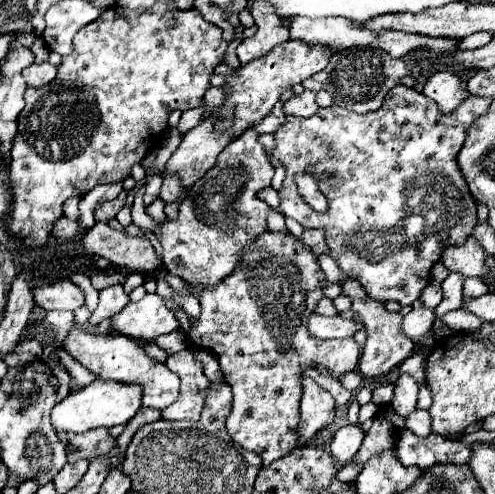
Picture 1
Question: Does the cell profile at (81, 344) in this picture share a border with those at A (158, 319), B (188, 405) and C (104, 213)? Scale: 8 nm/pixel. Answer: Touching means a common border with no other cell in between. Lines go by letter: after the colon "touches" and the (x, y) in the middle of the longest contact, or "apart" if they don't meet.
A: touches (127, 336)
B: touches (179, 387)
C: apart

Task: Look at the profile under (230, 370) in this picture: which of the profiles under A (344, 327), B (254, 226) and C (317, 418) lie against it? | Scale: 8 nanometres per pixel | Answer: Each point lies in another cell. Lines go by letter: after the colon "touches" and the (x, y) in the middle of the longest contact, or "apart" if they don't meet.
A: touches (322, 338)
B: touches (230, 272)
C: touches (299, 411)

